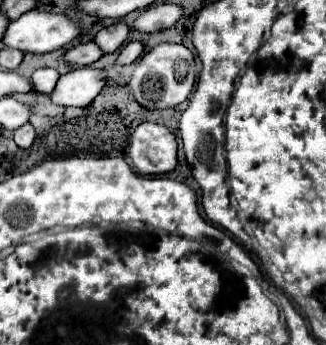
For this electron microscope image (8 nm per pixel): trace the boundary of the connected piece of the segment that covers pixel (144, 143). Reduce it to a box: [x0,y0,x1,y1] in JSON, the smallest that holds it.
[128,122,176,176]

